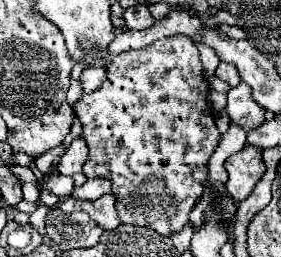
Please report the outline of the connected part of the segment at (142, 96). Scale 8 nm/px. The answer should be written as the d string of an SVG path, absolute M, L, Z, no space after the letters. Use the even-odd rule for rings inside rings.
M173 35L173 37L165 37L165 39L157 39L153 41L151 45L139 49L139 51L125 51L125 53L119 53L111 65L107 65L107 77L103 81L103 85L93 91L93 93L83 93L79 97L79 101L73 105L75 109L75 115L79 117L79 123L83 127L81 131L81 137L85 139L87 147L89 147L89 157L83 165L83 173L87 177L105 177L113 183L113 195L117 197L117 213L119 213L119 219L121 223L125 225L137 225L137 227L149 227L153 231L159 231L161 235L169 237L171 233L175 231L181 231L181 227L185 227L189 223L189 213L191 213L191 207L195 207L195 203L199 201L199 195L203 195L203 183L207 181L207 159L211 157L211 153L215 151L219 139L221 139L221 133L215 125L215 119L211 115L211 109L209 109L209 101L207 101L207 95L209 95L209 83L203 75L203 67L201 67L201 57L199 57L199 51L195 47L195 43L185 37L185 35Z

